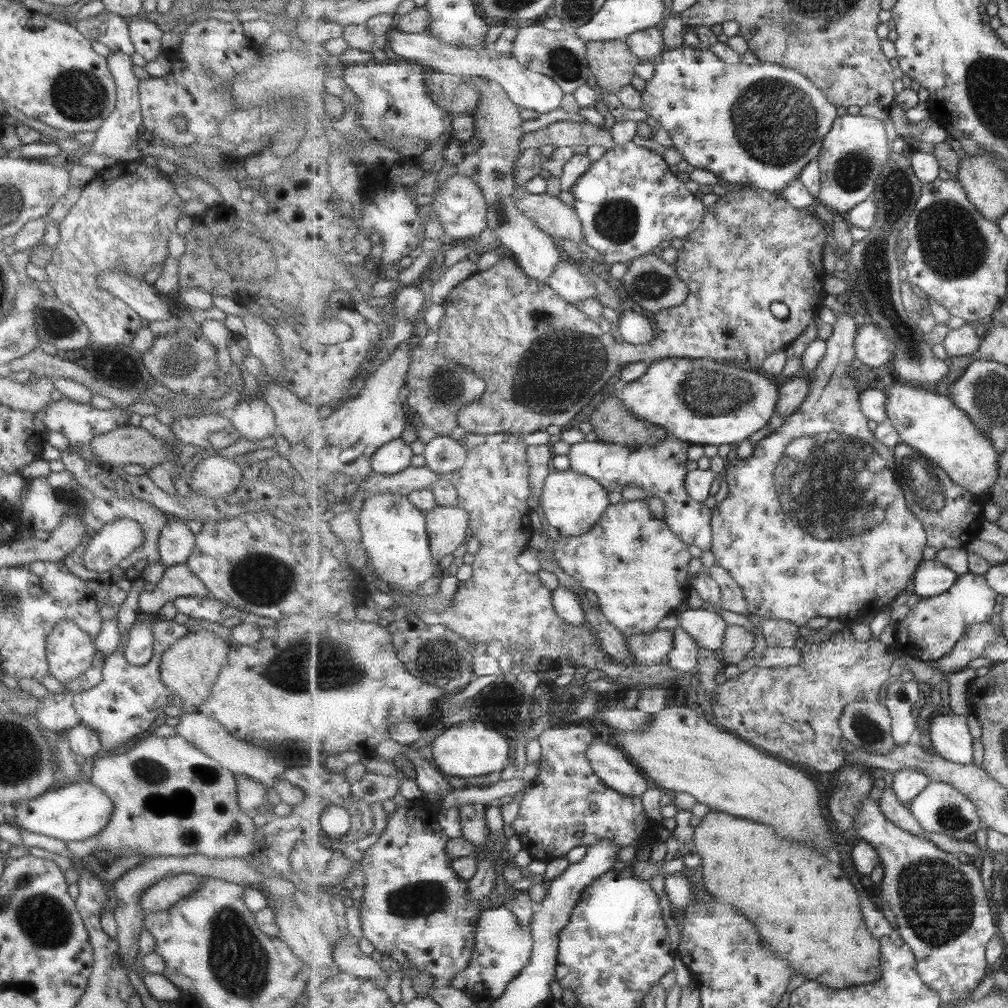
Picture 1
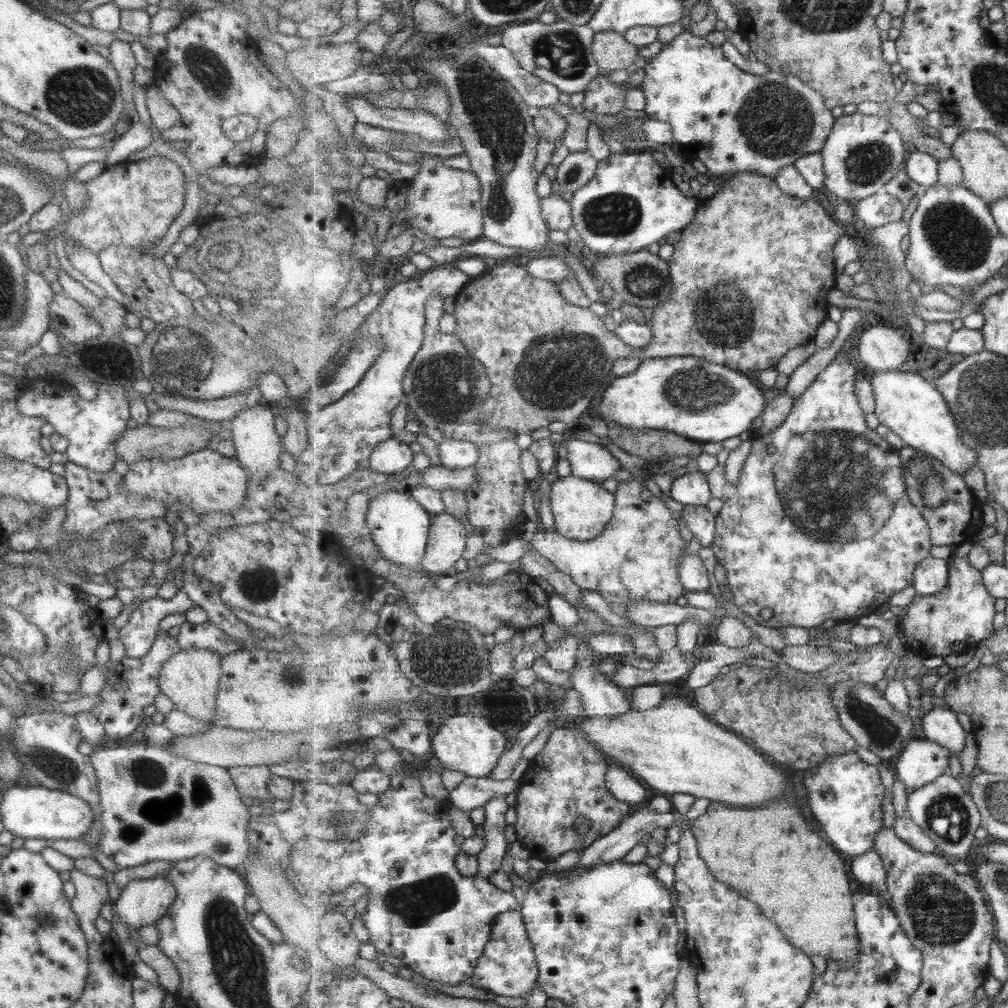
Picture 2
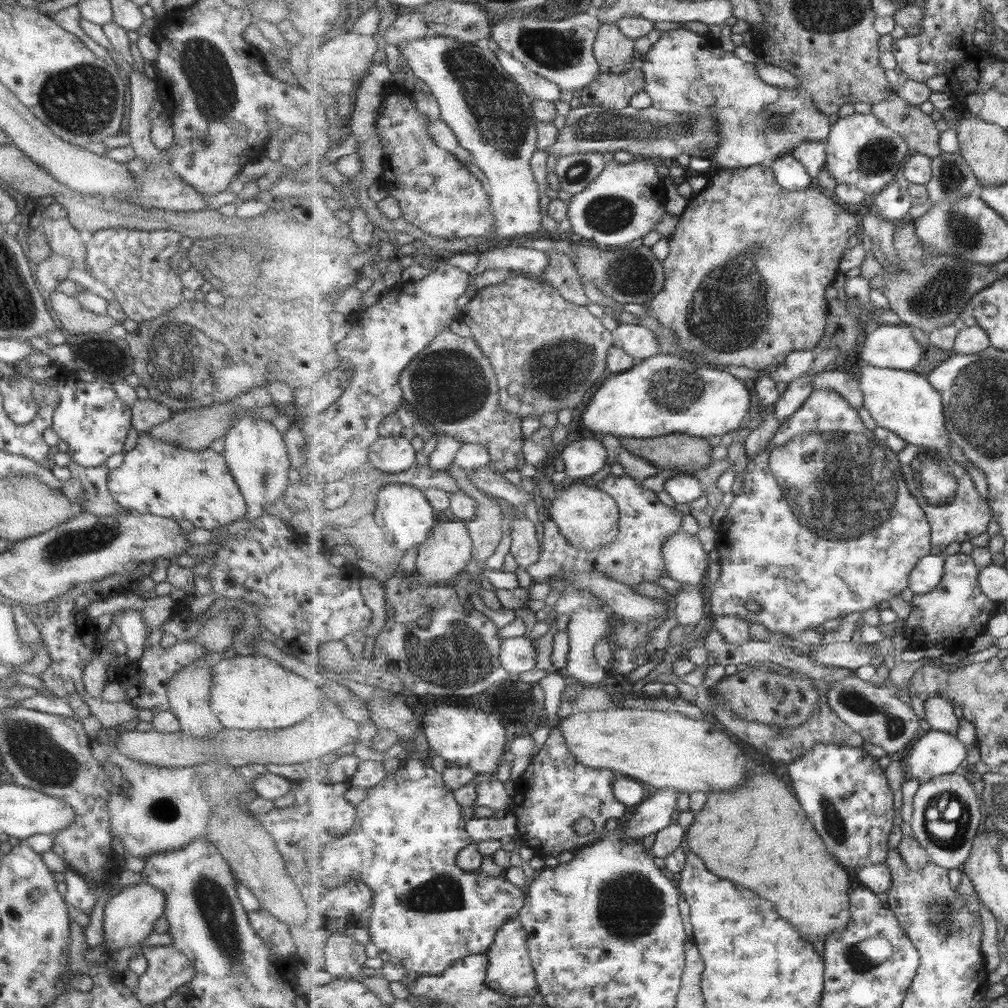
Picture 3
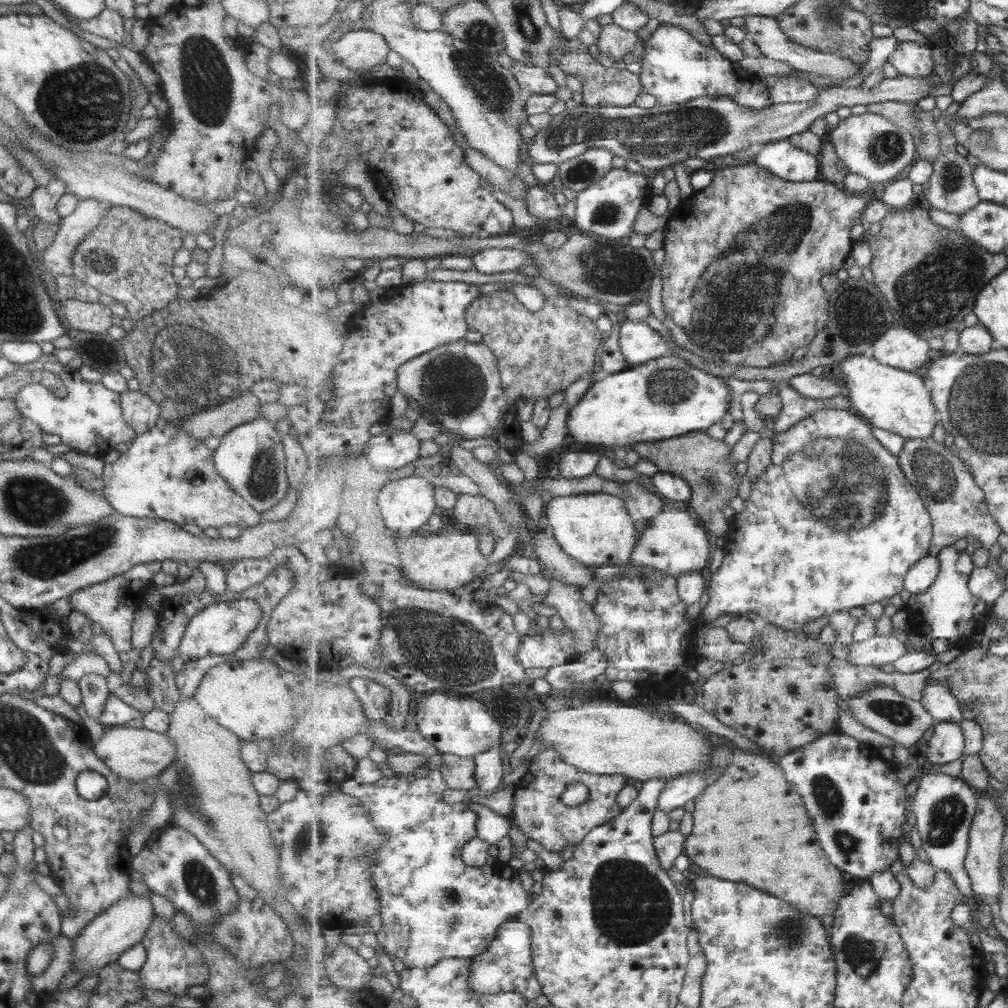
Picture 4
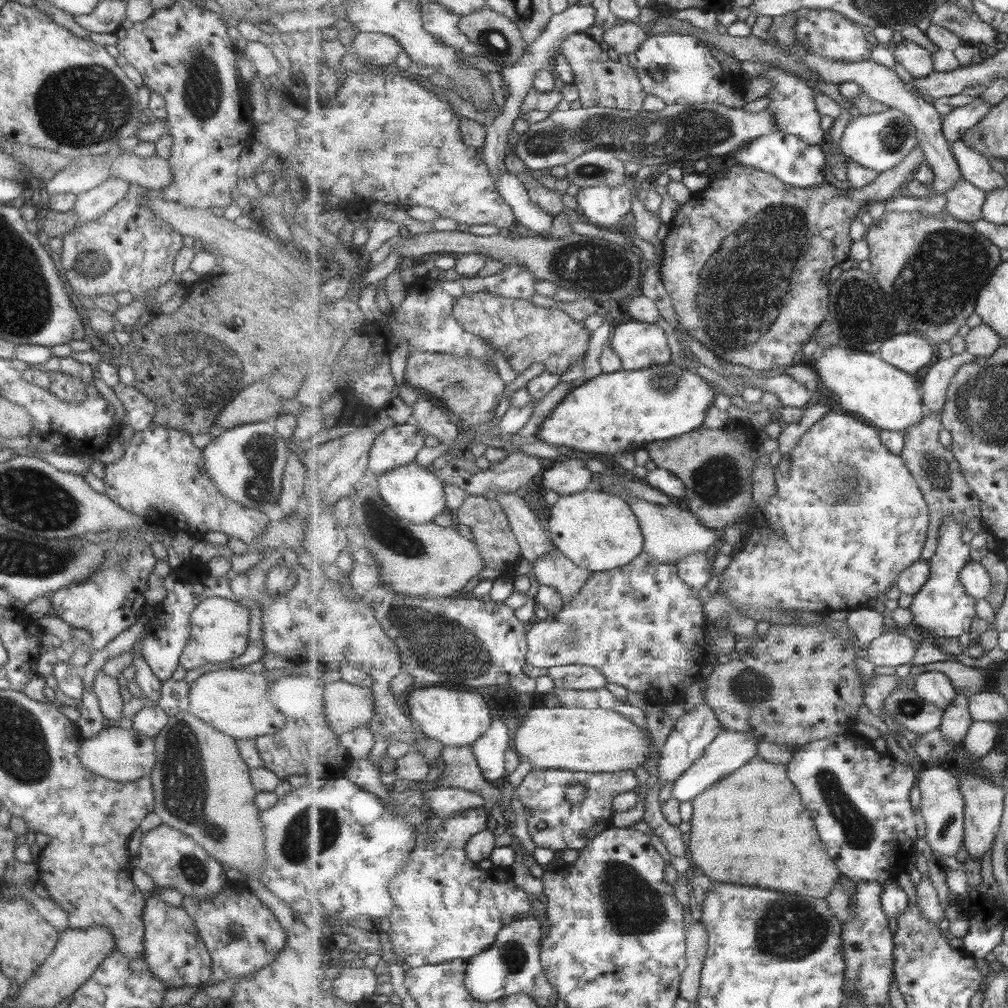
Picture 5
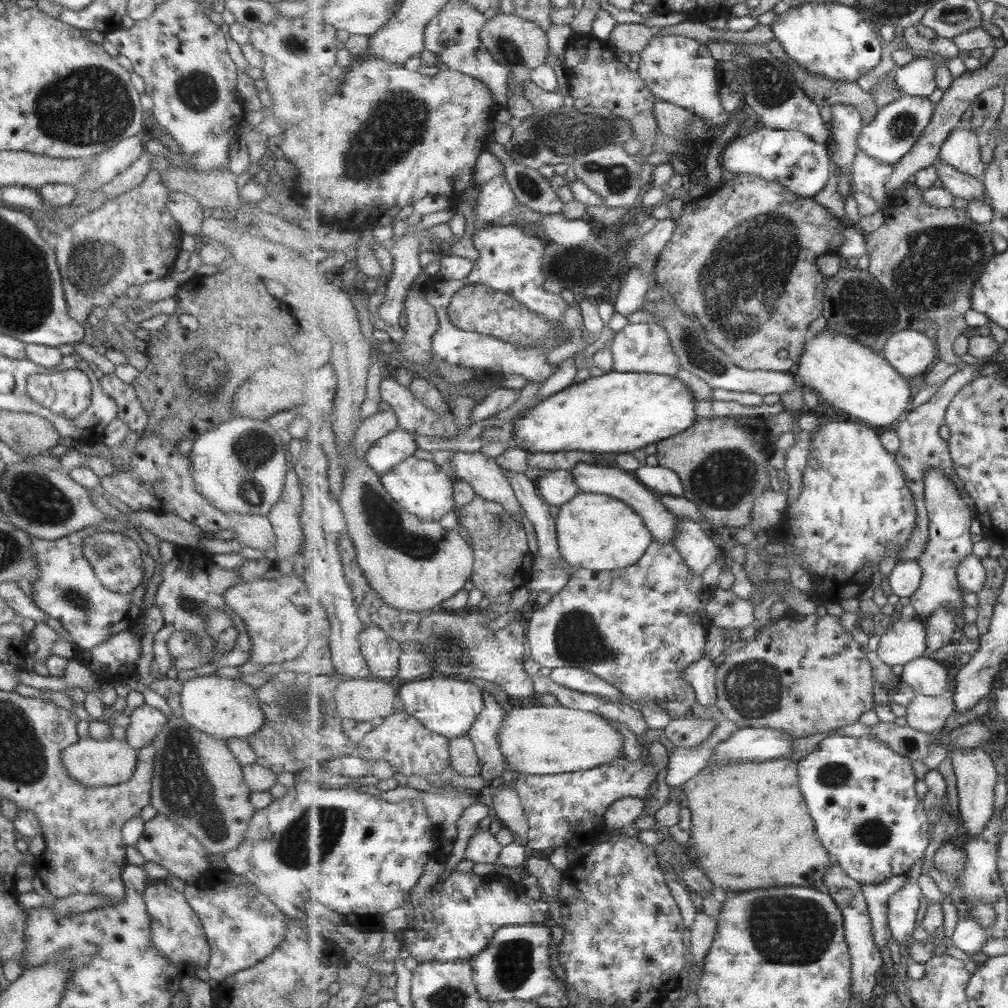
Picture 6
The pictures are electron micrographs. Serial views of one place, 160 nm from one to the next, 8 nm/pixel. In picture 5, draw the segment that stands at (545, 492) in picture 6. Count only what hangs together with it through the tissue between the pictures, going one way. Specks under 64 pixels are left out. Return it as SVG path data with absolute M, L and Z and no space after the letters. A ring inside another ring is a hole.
M566 460L546 469L537 482L562 497L590 489L593 480L594 474L585 467L583 460Z

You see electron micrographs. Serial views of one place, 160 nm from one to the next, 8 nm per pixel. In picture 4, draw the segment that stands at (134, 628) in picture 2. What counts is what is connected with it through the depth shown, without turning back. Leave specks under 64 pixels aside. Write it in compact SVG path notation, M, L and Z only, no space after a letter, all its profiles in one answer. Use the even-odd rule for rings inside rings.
M159 561L136 564L129 570L116 574L115 577L108 578L84 589L77 589L66 597L70 610L80 612L92 623L99 624L103 634L111 638L113 649L117 653L129 654L134 612L143 602L147 590L153 586L151 578L159 571L161 571Z

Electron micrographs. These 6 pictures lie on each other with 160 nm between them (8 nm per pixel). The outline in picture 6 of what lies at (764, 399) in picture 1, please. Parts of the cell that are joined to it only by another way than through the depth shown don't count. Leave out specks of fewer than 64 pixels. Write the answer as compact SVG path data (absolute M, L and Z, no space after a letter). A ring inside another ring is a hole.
M605 372L541 399L514 422L516 447L531 453L583 450L623 452L645 449L696 423L695 396L675 376L647 372Z

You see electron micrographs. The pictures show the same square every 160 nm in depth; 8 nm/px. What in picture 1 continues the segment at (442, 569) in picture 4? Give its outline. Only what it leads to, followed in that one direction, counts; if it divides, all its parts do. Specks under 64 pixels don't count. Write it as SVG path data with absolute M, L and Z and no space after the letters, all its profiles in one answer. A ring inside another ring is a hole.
M438 505L427 512L428 535L434 561L441 563L445 557L465 543L470 514L461 506Z

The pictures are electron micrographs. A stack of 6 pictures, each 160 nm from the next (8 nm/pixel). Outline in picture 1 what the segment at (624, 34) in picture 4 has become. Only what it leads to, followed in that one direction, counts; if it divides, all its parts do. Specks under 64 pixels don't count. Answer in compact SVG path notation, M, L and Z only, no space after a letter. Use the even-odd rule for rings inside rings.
M624 39L589 42L588 59L597 84L617 96L631 84L640 63Z

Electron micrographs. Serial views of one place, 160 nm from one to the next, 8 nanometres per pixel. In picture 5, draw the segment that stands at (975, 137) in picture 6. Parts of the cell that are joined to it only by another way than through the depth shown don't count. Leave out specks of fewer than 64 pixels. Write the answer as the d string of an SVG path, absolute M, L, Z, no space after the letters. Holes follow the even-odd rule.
M963 139L952 144L954 156L960 165L962 176L987 194L1007 188L1005 178L993 170L987 156L975 152Z

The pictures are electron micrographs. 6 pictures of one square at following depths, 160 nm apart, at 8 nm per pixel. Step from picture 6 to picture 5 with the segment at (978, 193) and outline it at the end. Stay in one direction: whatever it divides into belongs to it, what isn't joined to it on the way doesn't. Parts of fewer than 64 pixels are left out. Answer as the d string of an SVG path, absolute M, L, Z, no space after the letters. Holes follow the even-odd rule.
M810 53L804 55L804 61L810 67L813 67L816 73L819 73L821 80L837 85L845 82L857 82L861 85L863 93L867 93L876 101L890 106L891 109L902 110L907 116L910 116L912 123L918 128L919 145L924 148L925 160L935 173L935 182L933 182L935 192L937 194L943 192L943 195L947 195L959 183L962 173L957 158L954 156L952 144L945 138L943 116L935 110L933 103L923 100L913 82L905 82L895 72L894 67L887 68L887 66L877 64L871 59L862 60L861 62L845 62L843 60L829 60Z

